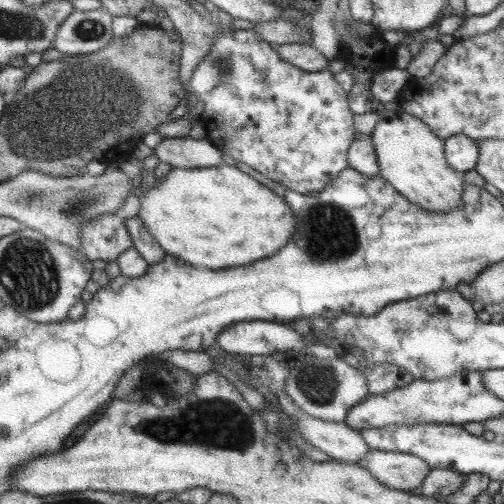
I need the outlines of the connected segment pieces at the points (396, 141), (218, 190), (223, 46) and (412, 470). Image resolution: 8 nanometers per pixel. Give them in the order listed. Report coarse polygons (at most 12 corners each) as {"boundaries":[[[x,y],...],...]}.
{"boundaries":[[[403,110],[378,111],[379,174],[412,204],[462,204],[445,139]],[[225,162],[172,168],[137,216],[194,267],[252,264],[296,231],[288,201]],[[253,30],[189,83],[224,154],[304,195],[349,166],[355,114]],[[376,449],[358,464],[384,486],[421,488],[432,469],[419,456]]]}

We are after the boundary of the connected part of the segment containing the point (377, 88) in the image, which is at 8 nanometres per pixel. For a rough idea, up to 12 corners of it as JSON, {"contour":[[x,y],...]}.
{"contour":[[382,69],[369,92],[379,102],[394,102],[411,77],[407,69]]}

